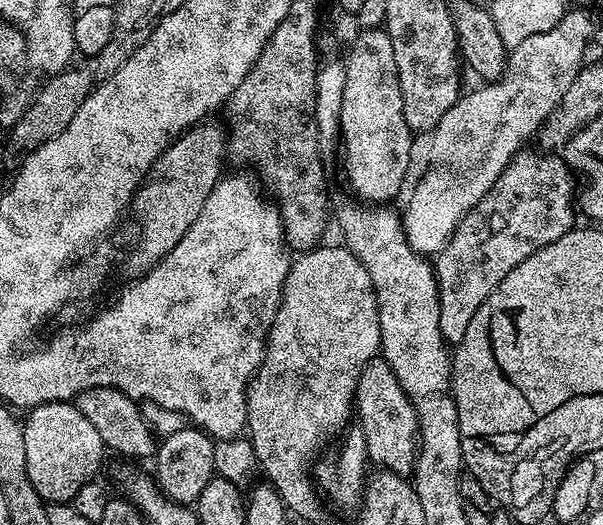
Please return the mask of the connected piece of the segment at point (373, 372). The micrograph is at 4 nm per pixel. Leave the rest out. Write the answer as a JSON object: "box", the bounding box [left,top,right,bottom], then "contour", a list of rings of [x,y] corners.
{"box":[353,355,419,475],"contour":[[[376,355],[361,371],[355,390],[353,413],[358,419],[358,432],[365,439],[368,458],[375,461],[380,470],[400,475],[415,472],[415,460],[419,454],[419,424],[413,403],[397,383],[397,375],[390,363]]]}

